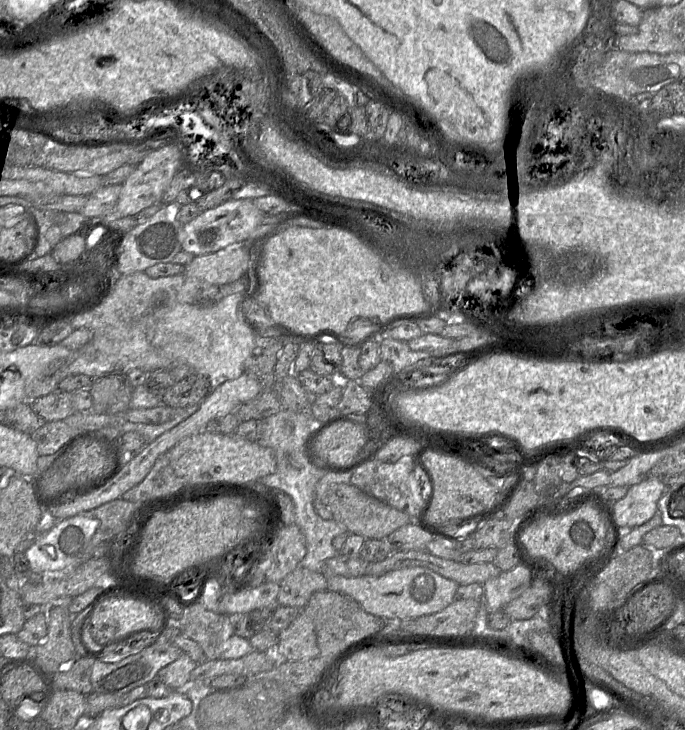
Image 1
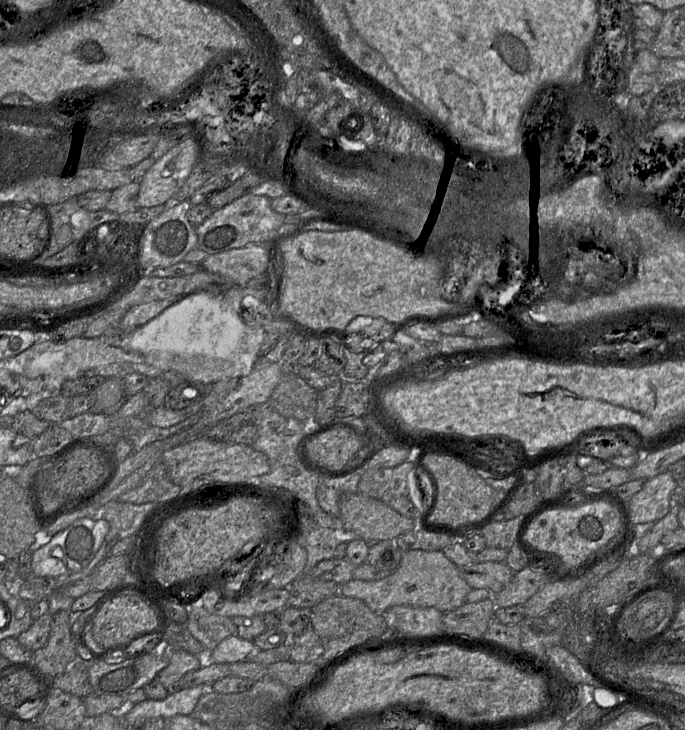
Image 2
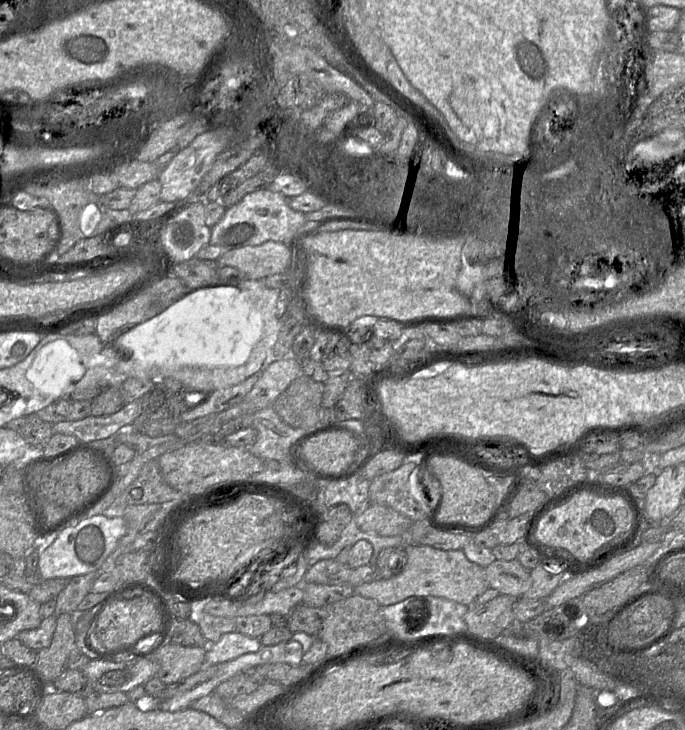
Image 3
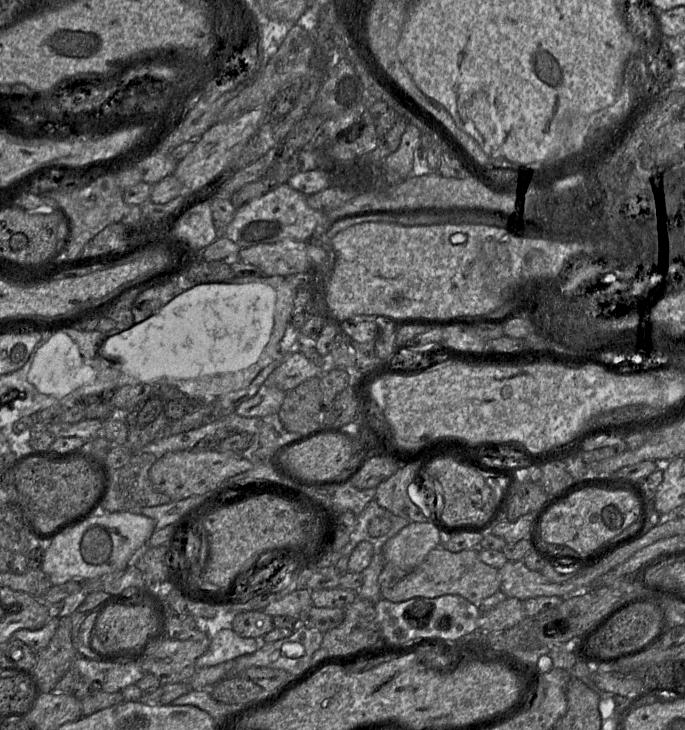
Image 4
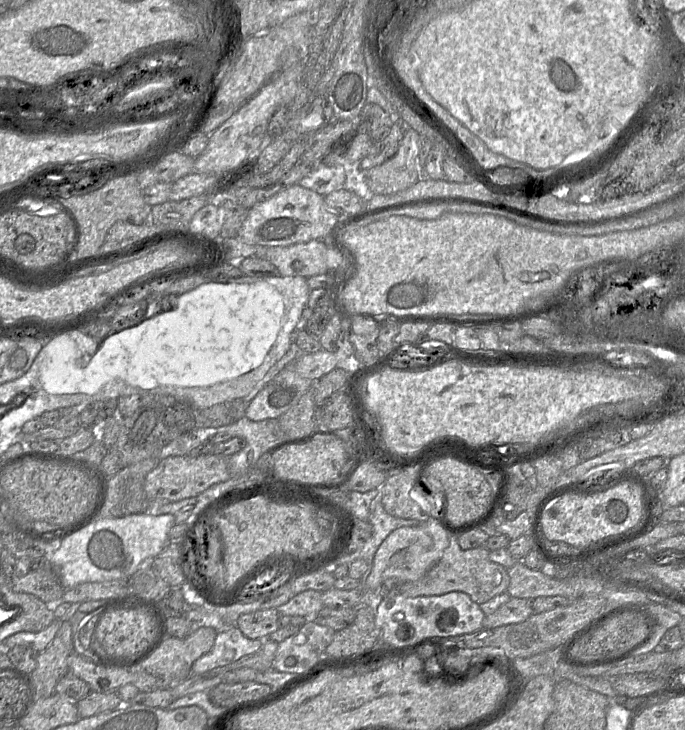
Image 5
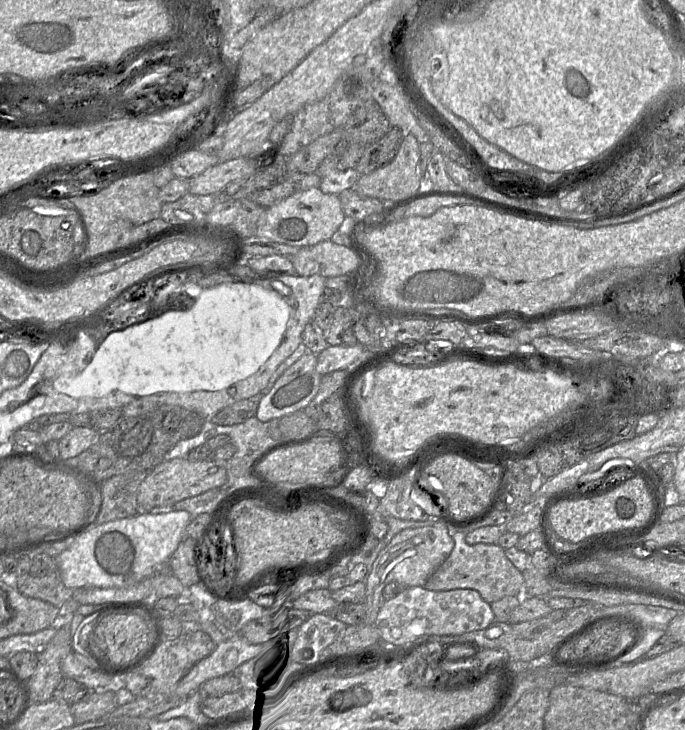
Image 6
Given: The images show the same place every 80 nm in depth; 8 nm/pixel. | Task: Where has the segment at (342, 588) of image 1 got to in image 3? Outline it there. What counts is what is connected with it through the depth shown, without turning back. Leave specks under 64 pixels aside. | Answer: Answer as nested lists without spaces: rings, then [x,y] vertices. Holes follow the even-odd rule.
[[[427,545],[406,546],[407,562],[403,569],[396,575],[388,578],[376,578],[354,587],[354,593],[375,600],[380,606],[393,605],[407,598],[419,598],[427,596],[444,597],[463,605],[472,605],[476,598],[490,588],[485,567],[473,563],[467,559],[462,549],[441,550]]]

